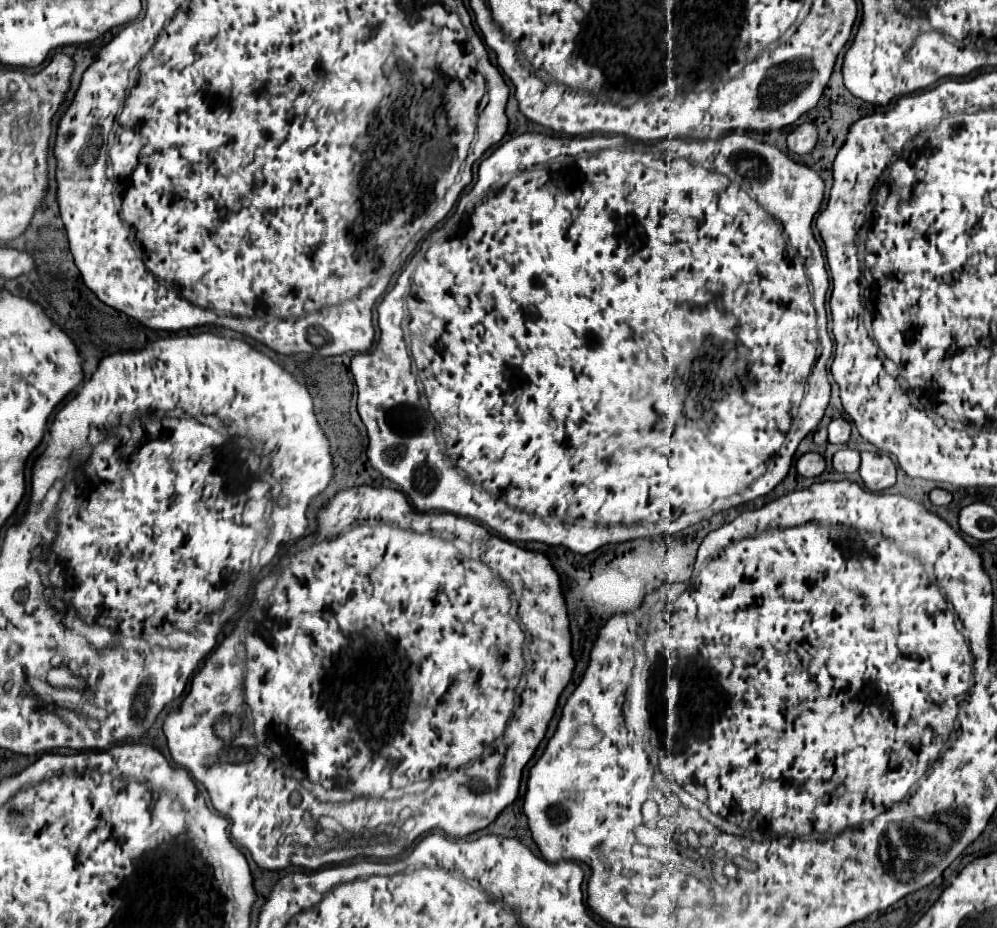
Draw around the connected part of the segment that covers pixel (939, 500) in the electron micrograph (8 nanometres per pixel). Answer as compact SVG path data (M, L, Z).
M935 488L935 490L929 494L929 498L931 498L931 502L933 502L935 506L945 506L945 504L949 504L949 502L953 500L951 492L947 492L947 490L939 490L939 488Z

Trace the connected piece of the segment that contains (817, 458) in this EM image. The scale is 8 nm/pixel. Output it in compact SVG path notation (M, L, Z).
M807 452L797 460L797 472L805 478L815 478L825 470L825 458L817 452Z

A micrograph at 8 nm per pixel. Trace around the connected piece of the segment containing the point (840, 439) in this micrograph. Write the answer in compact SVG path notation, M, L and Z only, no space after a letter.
M833 420L829 424L829 442L831 444L845 444L849 440L849 434L851 434L851 424L847 420Z

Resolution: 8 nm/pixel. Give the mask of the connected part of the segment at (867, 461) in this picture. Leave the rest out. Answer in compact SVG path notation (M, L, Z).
M863 452L859 474L867 490L881 492L895 484L895 464L887 454L879 452Z

